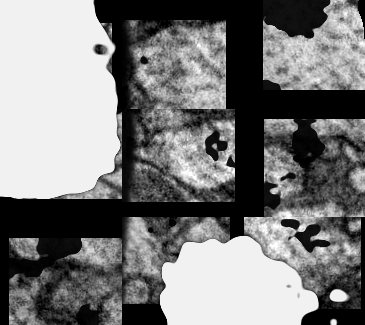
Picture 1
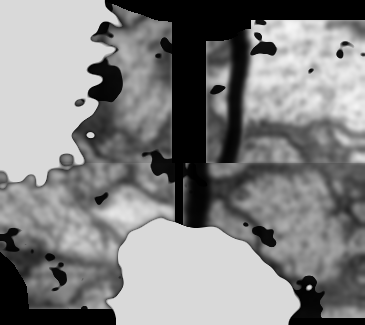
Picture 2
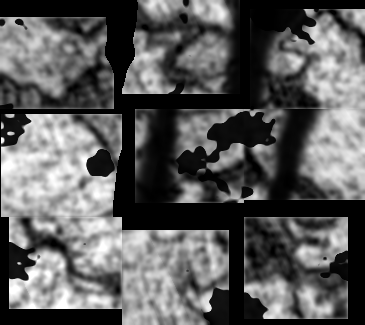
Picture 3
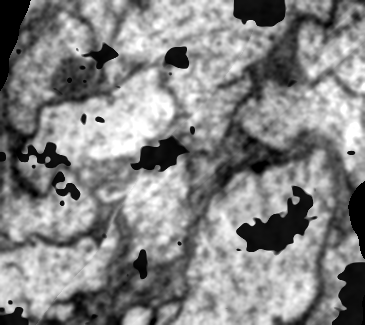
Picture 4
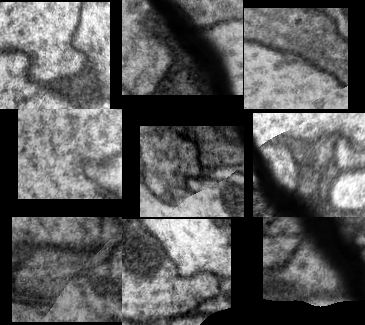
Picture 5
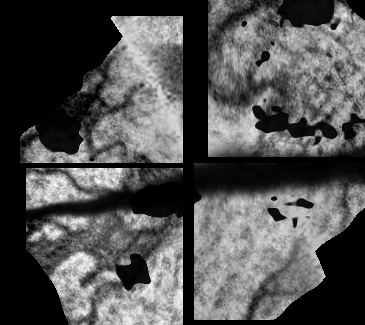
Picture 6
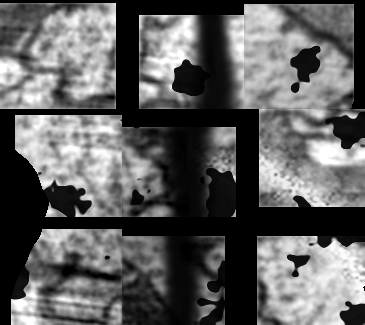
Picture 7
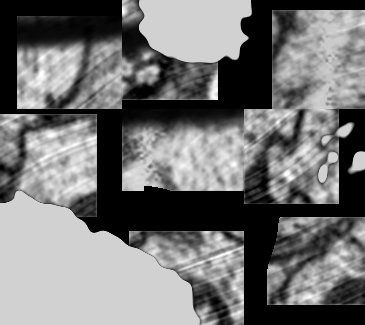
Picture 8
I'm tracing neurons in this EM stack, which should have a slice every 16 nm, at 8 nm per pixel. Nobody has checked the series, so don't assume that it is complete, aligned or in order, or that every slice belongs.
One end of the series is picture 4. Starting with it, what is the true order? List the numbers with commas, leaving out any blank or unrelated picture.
4, 7, 8, 2, 5, 6, 1, 3

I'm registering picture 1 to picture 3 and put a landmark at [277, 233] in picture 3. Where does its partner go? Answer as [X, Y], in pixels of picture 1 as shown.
[333, 158]

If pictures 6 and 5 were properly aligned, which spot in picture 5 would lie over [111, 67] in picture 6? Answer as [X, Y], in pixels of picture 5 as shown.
[187, 307]

